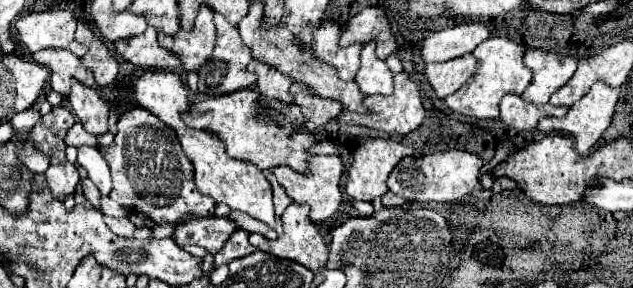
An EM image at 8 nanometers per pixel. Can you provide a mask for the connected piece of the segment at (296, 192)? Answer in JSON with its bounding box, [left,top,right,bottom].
[272,156,344,222]

